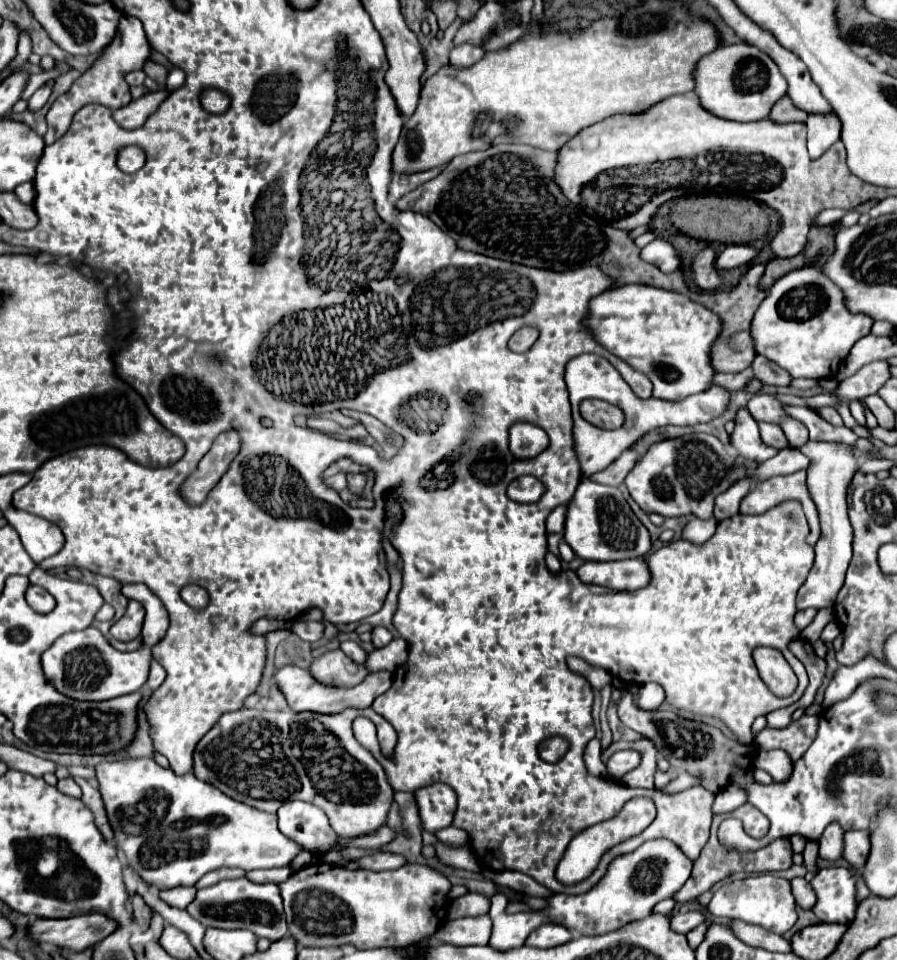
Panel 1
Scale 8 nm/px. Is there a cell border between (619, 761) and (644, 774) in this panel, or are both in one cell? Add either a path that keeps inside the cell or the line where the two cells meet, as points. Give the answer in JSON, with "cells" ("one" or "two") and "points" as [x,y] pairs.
{"cells":"two","points":[[620,782],[624,774],[631,772],[640,765],[642,759],[642,753],[639,750],[628,749]]}

